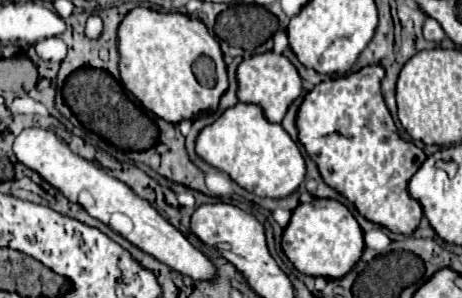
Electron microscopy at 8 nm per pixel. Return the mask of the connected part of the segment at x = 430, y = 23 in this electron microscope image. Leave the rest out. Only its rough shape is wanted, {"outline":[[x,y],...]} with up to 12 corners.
{"outline":[[427,18],[423,26],[423,36],[431,42],[443,40],[441,24]]}

